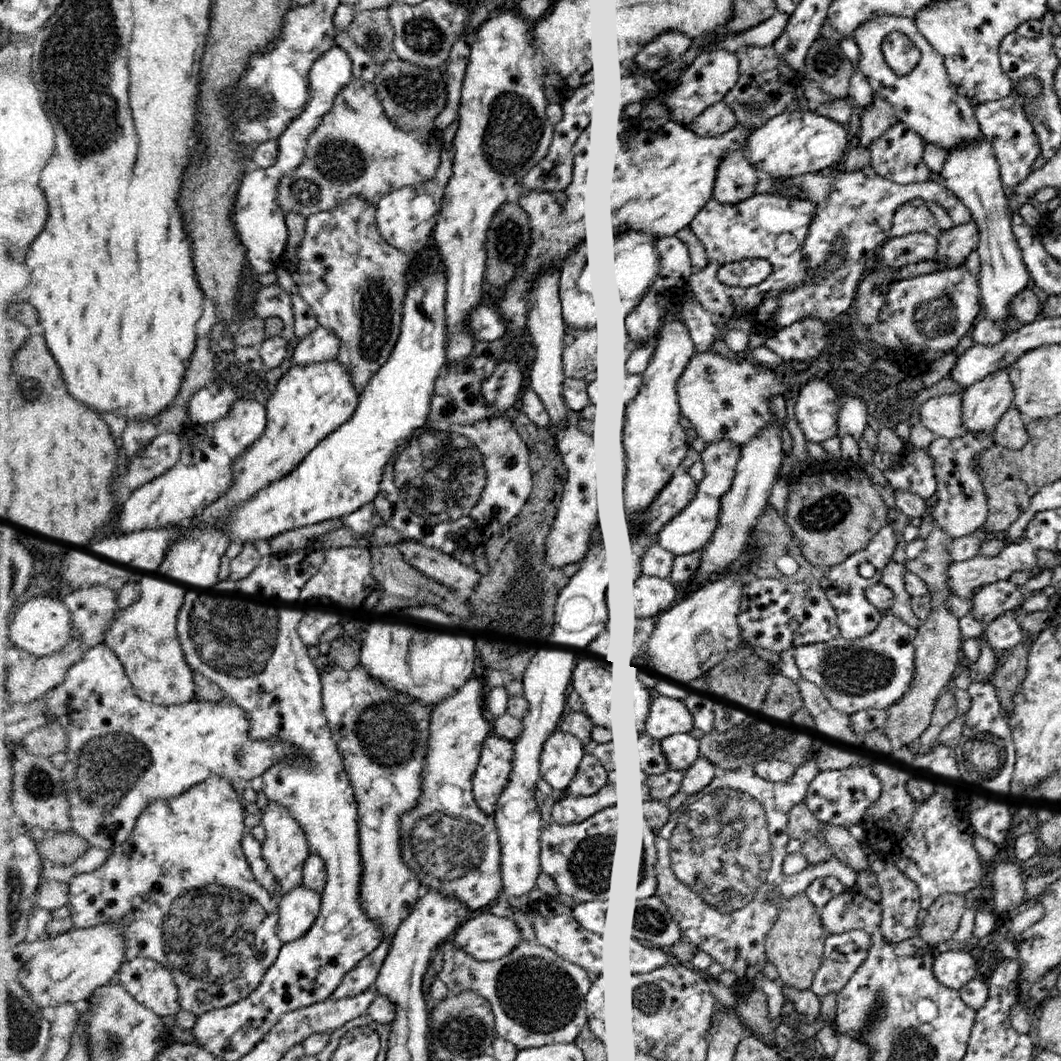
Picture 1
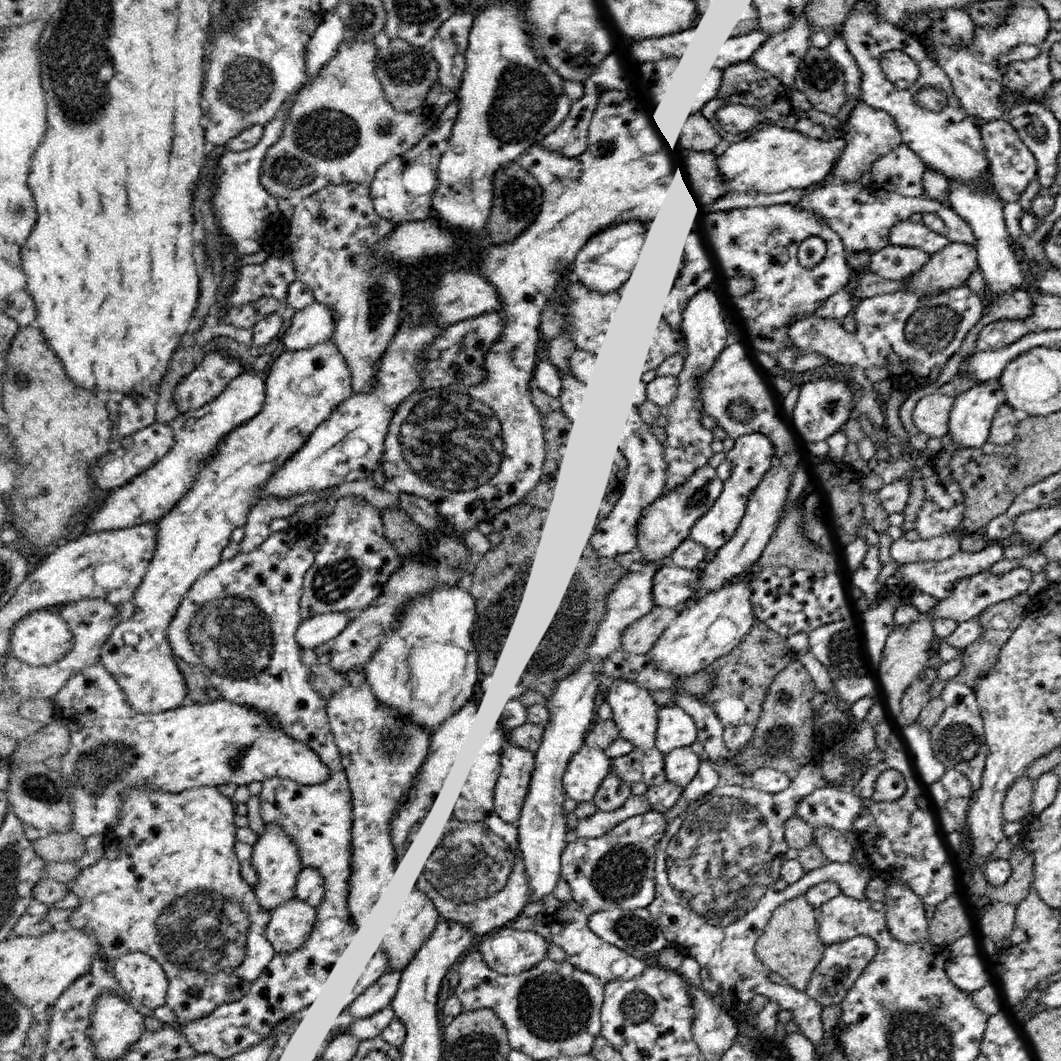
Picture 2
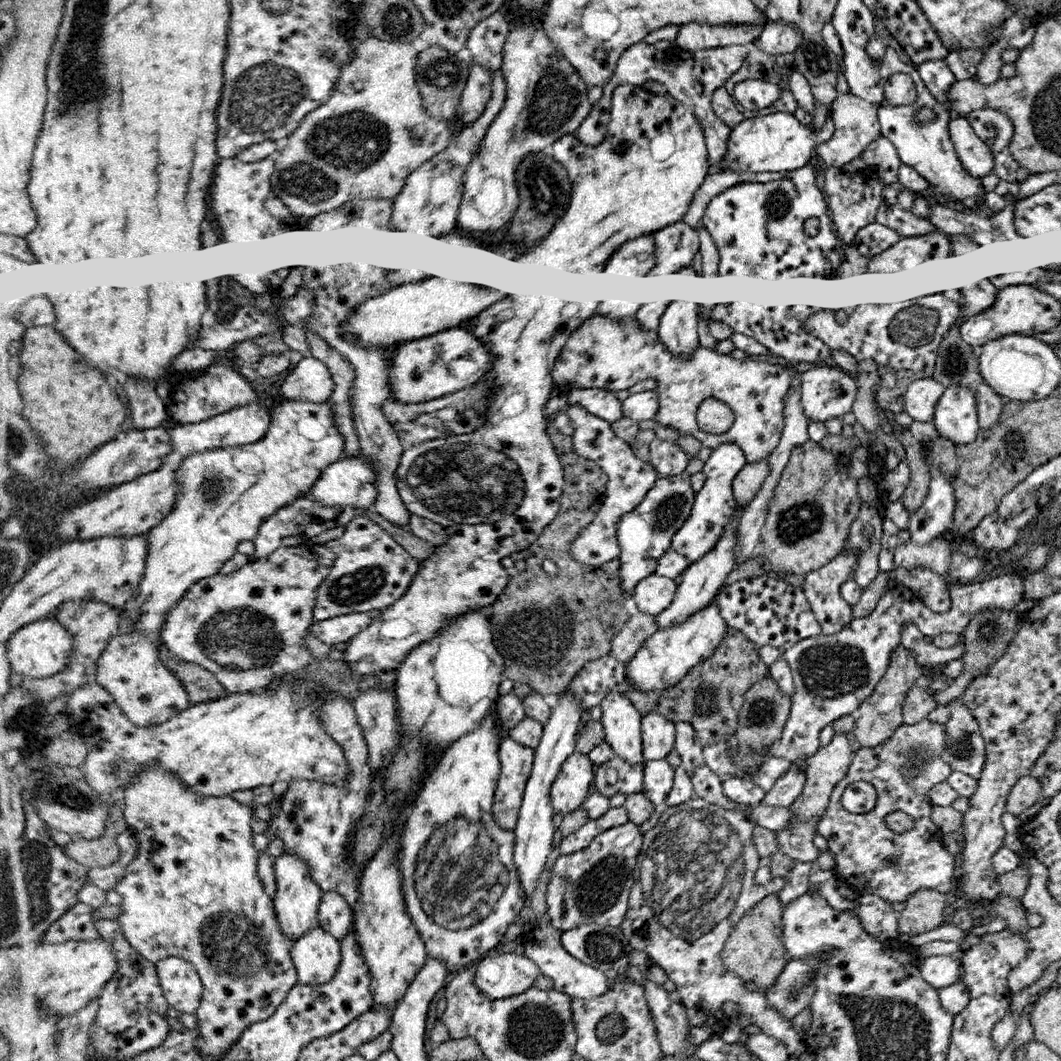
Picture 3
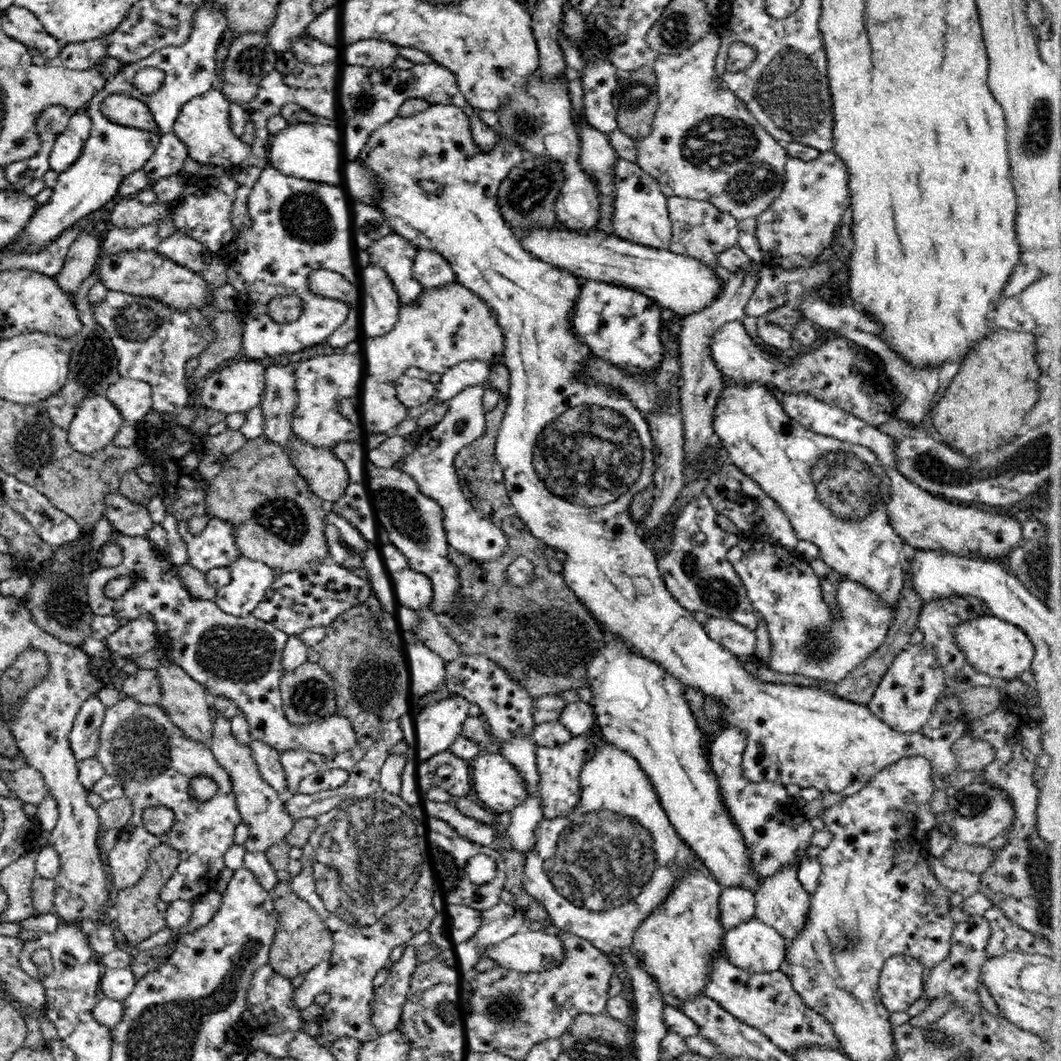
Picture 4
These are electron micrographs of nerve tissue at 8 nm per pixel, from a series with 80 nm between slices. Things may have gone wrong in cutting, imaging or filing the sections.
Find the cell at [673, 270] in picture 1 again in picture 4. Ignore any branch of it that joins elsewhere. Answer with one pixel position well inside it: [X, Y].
[394, 256]

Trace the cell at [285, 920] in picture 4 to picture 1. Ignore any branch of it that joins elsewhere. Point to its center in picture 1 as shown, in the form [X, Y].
[796, 945]

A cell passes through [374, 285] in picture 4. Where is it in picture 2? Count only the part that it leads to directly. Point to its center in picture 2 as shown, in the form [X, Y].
[689, 447]

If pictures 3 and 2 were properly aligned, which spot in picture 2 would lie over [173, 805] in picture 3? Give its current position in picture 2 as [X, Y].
[155, 800]

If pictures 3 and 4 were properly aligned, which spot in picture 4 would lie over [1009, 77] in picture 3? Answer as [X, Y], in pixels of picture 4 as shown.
[28, 66]

